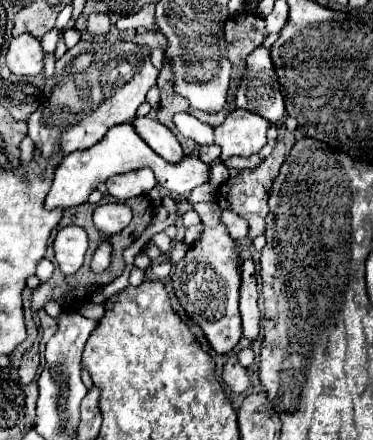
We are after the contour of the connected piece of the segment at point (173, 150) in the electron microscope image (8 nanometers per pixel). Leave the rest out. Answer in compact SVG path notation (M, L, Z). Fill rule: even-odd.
M144 116L144 118L134 118L134 128L140 134L140 138L164 160L176 164L180 162L180 158L184 158L182 146L176 140L176 136L172 136L172 132L168 128L164 128L158 120Z

